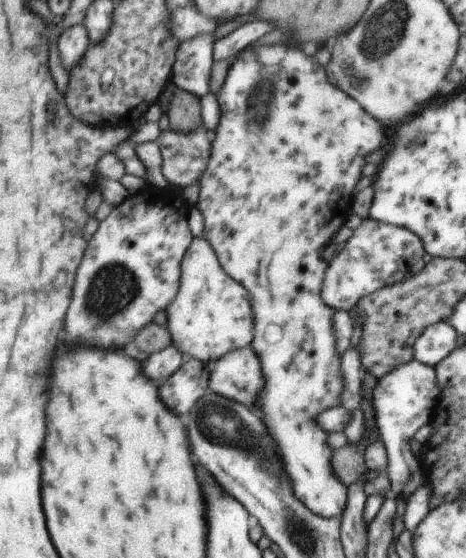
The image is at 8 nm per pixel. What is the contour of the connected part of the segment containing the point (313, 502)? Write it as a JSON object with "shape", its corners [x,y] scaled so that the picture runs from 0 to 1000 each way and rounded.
{"shape":[[[562,81],[562,84],[541,84],[541,88],[532,84],[528,91],[519,91],[519,95],[511,99],[511,106],[504,106],[500,113],[494,115],[487,138],[476,156],[470,159],[466,176],[474,192],[474,211],[464,233],[464,246],[457,253],[453,287],[446,303],[436,310],[436,315],[427,323],[429,349],[421,364],[421,371],[433,380],[433,385],[440,392],[440,409],[433,425],[442,427],[453,435],[453,441],[461,446],[461,452],[470,459],[470,466],[479,475],[479,480],[487,484],[487,487],[496,491],[506,504],[524,504],[524,511],[532,511],[532,518],[541,518],[541,539],[549,539],[549,611],[545,611],[541,618],[545,618],[549,633],[558,633],[558,647],[567,647],[567,668],[575,668],[575,697],[567,697],[567,711],[558,711],[558,726],[554,726],[554,733],[562,737],[562,744],[567,744],[567,758],[575,762],[579,776],[584,776],[584,780],[592,783],[592,790],[597,790],[592,797],[597,797],[597,805],[601,805],[601,817],[607,821],[607,833],[614,837],[616,846],[624,855],[624,864],[631,871],[635,891],[644,892],[644,898],[650,898],[652,905],[659,905],[661,912],[667,912],[670,919],[676,919],[678,923],[697,928],[734,925],[747,901],[749,873],[738,869],[738,864],[721,851],[719,841],[715,839],[719,805],[704,799],[706,776],[695,772],[687,762],[678,758],[678,747],[682,747],[687,740],[695,740],[695,735],[719,731],[721,728],[730,726],[730,708],[734,708],[740,699],[740,672],[734,668],[734,634],[730,636],[730,633],[725,633],[725,622],[721,622],[721,597],[717,597],[717,561],[721,561],[721,556],[706,548],[691,532],[693,511],[708,475],[708,471],[700,471],[700,468],[695,468],[695,461],[691,461],[691,450],[695,450],[695,443],[708,437],[708,432],[721,425],[721,418],[725,418],[725,414],[738,407],[738,400],[747,396],[747,387],[755,382],[758,360],[768,346],[764,342],[764,332],[773,328],[773,317],[777,317],[777,310],[781,310],[781,299],[785,299],[785,292],[790,292],[790,289],[785,289],[785,281],[790,281],[794,274],[803,274],[807,267],[815,267],[815,263],[828,256],[828,231],[824,231],[824,224],[820,224],[811,213],[803,213],[803,210],[790,203],[790,197],[768,179],[762,179],[740,163],[734,163],[730,154],[717,152],[717,145],[708,149],[708,142],[704,142],[704,131],[700,131],[700,120],[691,120],[687,113],[678,113],[678,109],[674,109],[674,102],[665,102],[665,99],[661,99],[657,91],[648,91],[644,84],[622,84],[622,81]]]}

